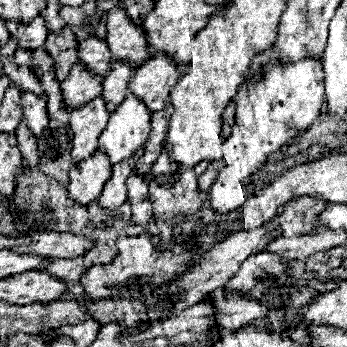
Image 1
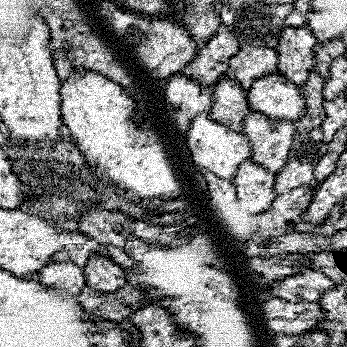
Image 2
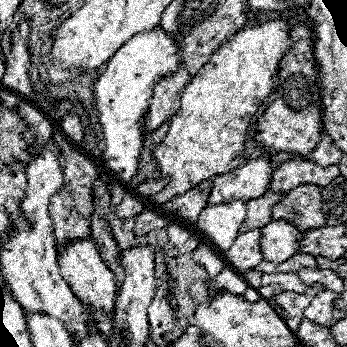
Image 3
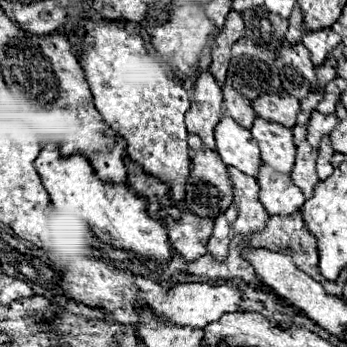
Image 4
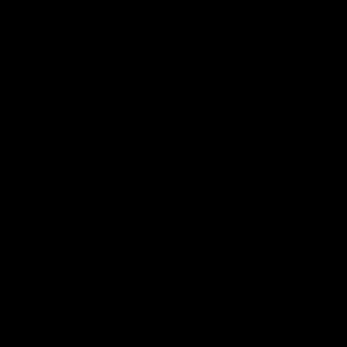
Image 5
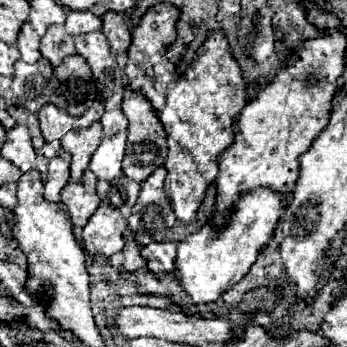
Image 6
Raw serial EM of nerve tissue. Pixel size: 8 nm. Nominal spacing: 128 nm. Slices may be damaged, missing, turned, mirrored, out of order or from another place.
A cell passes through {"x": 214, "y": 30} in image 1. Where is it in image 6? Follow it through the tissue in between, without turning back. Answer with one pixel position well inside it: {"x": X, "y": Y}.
{"x": 200, "y": 113}

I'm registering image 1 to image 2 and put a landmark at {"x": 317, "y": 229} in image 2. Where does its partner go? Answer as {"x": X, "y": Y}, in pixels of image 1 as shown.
{"x": 18, "y": 228}

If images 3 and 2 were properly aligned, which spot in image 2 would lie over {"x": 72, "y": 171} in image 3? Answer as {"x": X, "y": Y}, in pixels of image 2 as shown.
{"x": 121, "y": 270}

